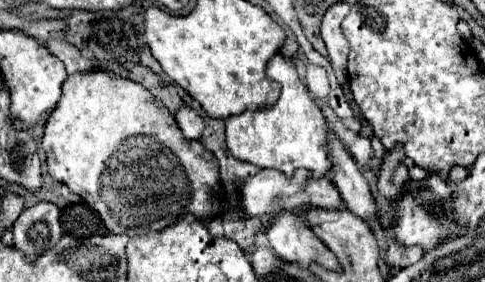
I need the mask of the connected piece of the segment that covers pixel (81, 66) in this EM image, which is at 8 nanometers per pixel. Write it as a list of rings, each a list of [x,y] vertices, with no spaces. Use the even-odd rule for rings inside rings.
[[[49,40],[49,42],[45,42],[45,46],[51,50],[51,54],[55,54],[55,56],[65,64],[65,68],[67,68],[69,74],[95,70],[93,64],[91,64],[87,58],[83,58],[81,52],[79,52],[75,46],[71,46],[71,44],[67,44],[67,42]]]

